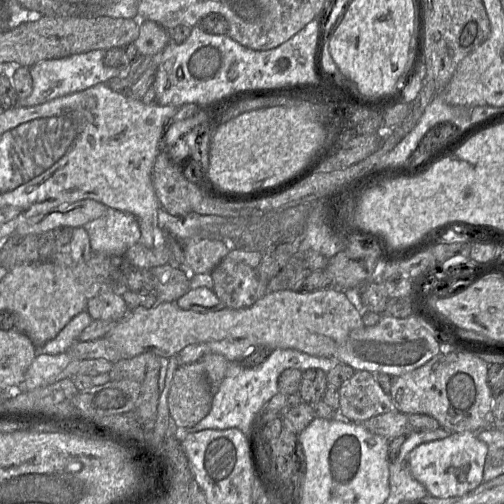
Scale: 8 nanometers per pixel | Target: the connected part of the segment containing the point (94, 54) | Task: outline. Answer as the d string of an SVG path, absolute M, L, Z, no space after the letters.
M93 50L86 53L75 54L65 58L40 61L29 68L33 82L31 94L25 99L19 99L19 106L32 107L44 104L55 98L79 92L106 83L111 78L127 76L127 71L104 64L106 51Z

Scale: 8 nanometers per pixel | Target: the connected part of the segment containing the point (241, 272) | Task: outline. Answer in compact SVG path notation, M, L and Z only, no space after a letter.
M224 258L210 273L213 292L230 309L242 309L253 305L266 294L266 284L259 278L257 270L240 261Z

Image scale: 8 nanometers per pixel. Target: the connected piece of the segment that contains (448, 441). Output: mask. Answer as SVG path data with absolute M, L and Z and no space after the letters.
M451 433L444 439L415 447L408 455L408 466L412 476L426 488L430 496L458 497L482 484L487 453L488 446L477 438L476 433Z

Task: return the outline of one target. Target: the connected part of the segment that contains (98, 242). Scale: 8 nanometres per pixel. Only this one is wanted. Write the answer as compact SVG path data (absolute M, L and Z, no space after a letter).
M111 208L105 216L86 223L83 228L89 236L93 254L109 257L122 257L130 247L139 243L141 236L139 223L134 215Z

